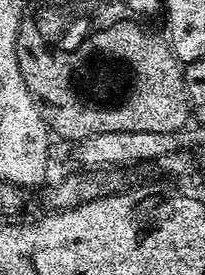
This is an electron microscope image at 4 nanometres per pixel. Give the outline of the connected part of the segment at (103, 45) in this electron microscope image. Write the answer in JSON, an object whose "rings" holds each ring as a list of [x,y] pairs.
{"rings":[[[19,26],[17,32],[17,64],[25,80],[25,88],[39,106],[48,131],[68,138],[71,144],[78,144],[90,134],[101,132],[173,132],[188,125],[189,89],[184,82],[184,67],[181,65],[166,41],[158,42],[155,34],[135,30],[135,26],[119,26],[119,30],[107,30],[99,38],[91,38],[83,50],[75,54],[51,54],[43,50],[35,26]]]}

